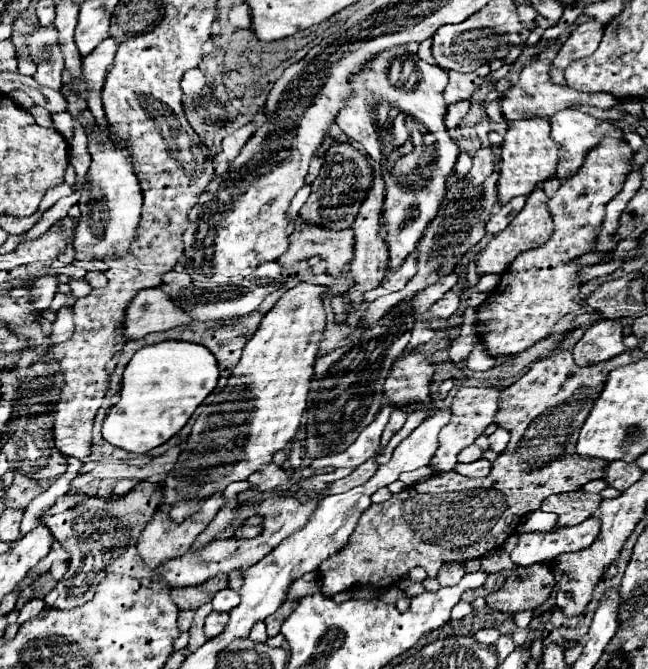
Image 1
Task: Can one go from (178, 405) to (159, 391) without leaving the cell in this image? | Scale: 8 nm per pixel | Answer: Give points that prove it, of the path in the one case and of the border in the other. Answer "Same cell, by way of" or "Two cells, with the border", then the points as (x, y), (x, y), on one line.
Same cell, by way of (166, 403)

